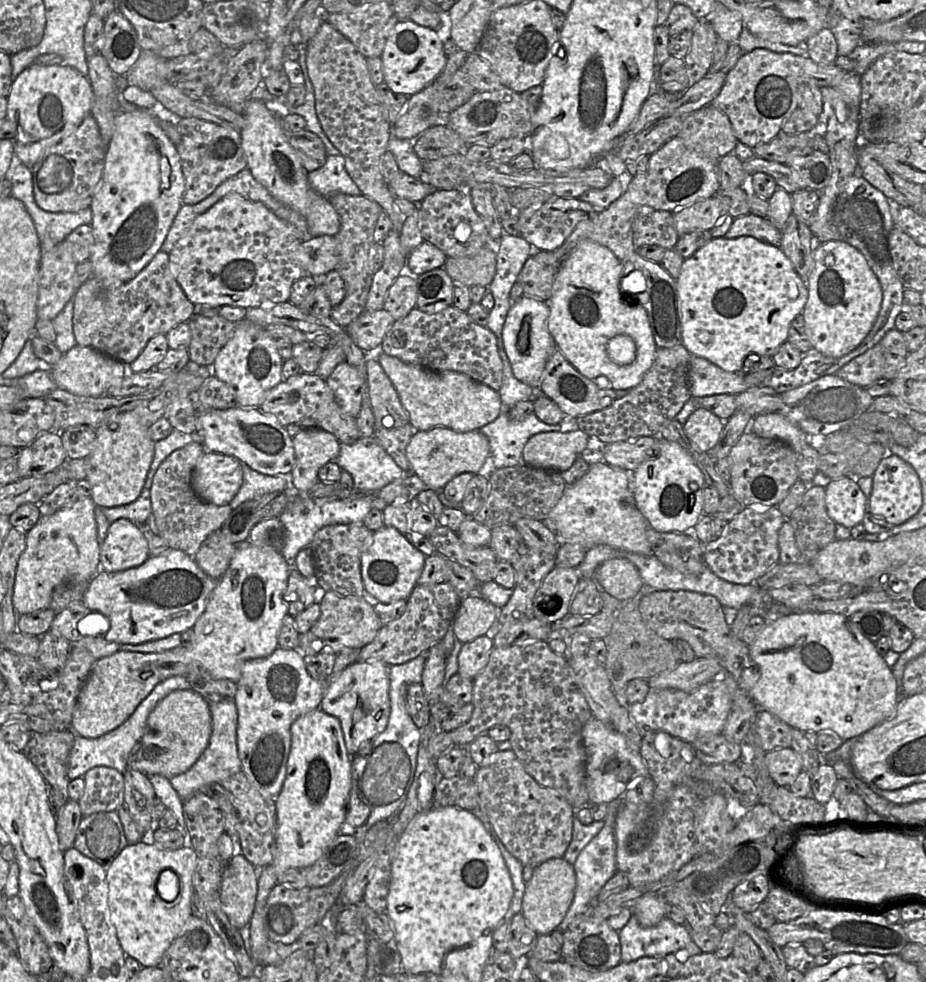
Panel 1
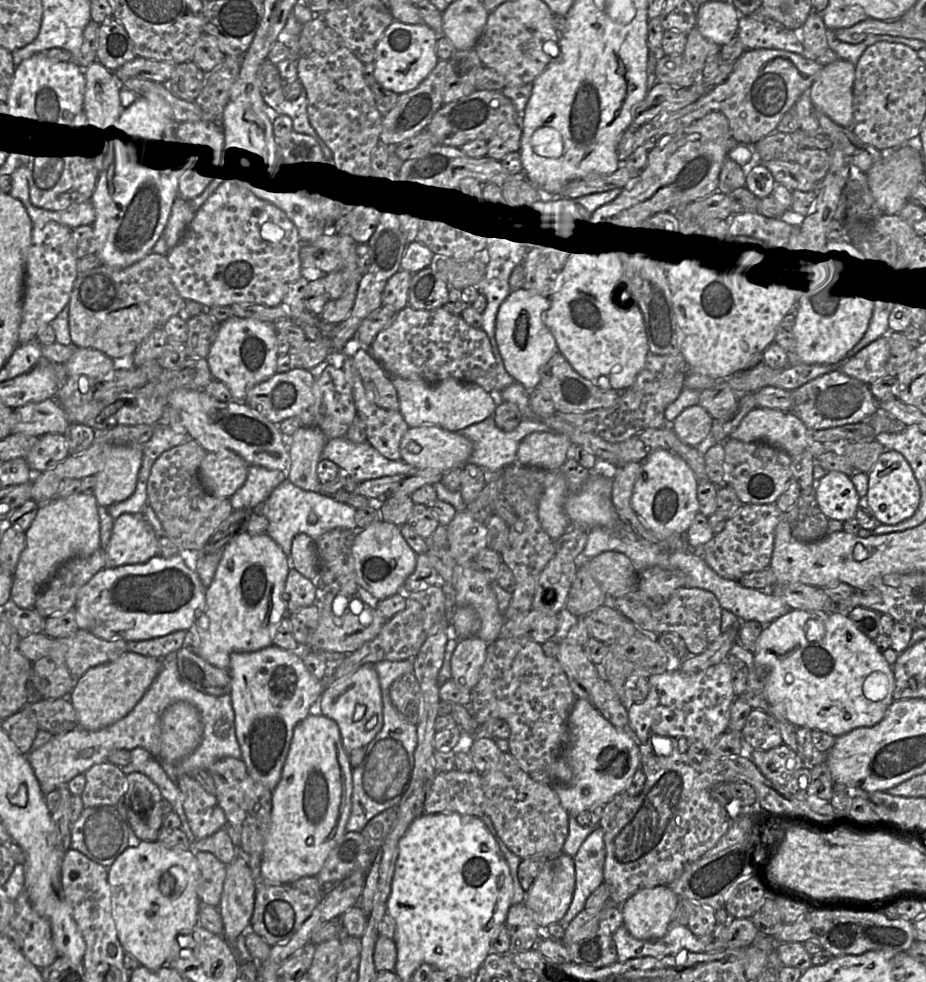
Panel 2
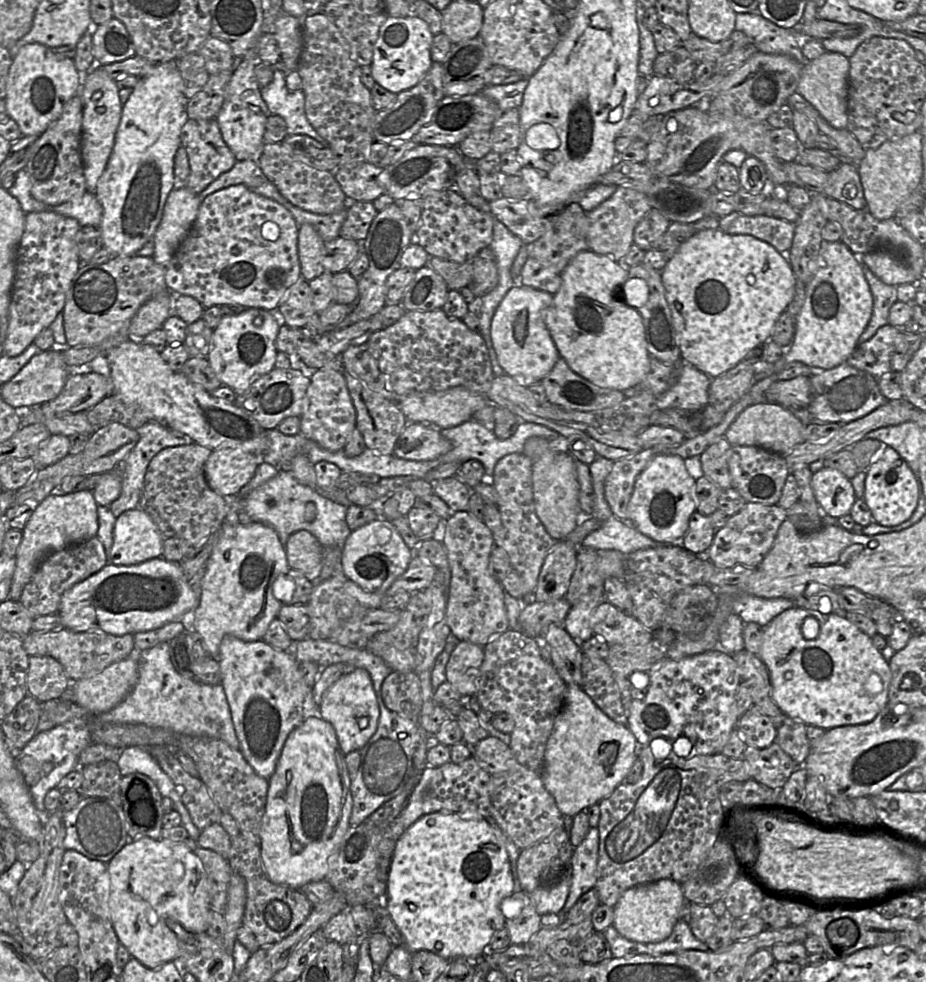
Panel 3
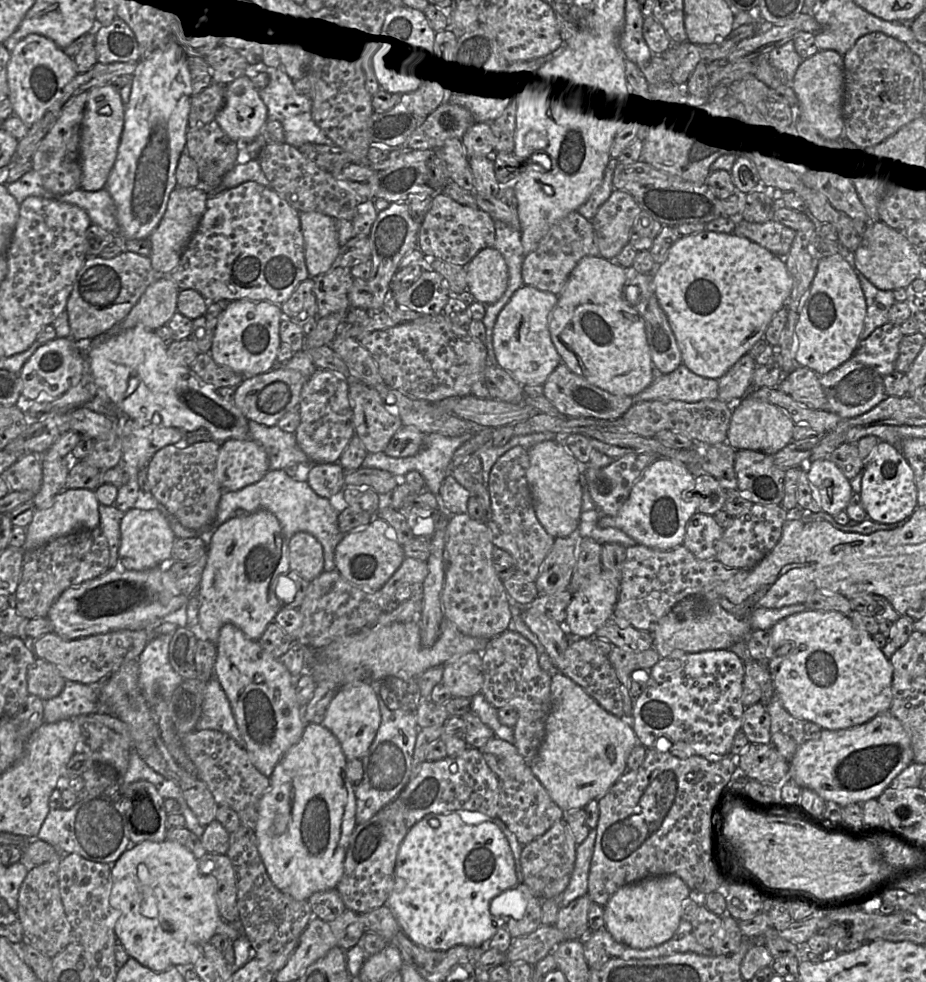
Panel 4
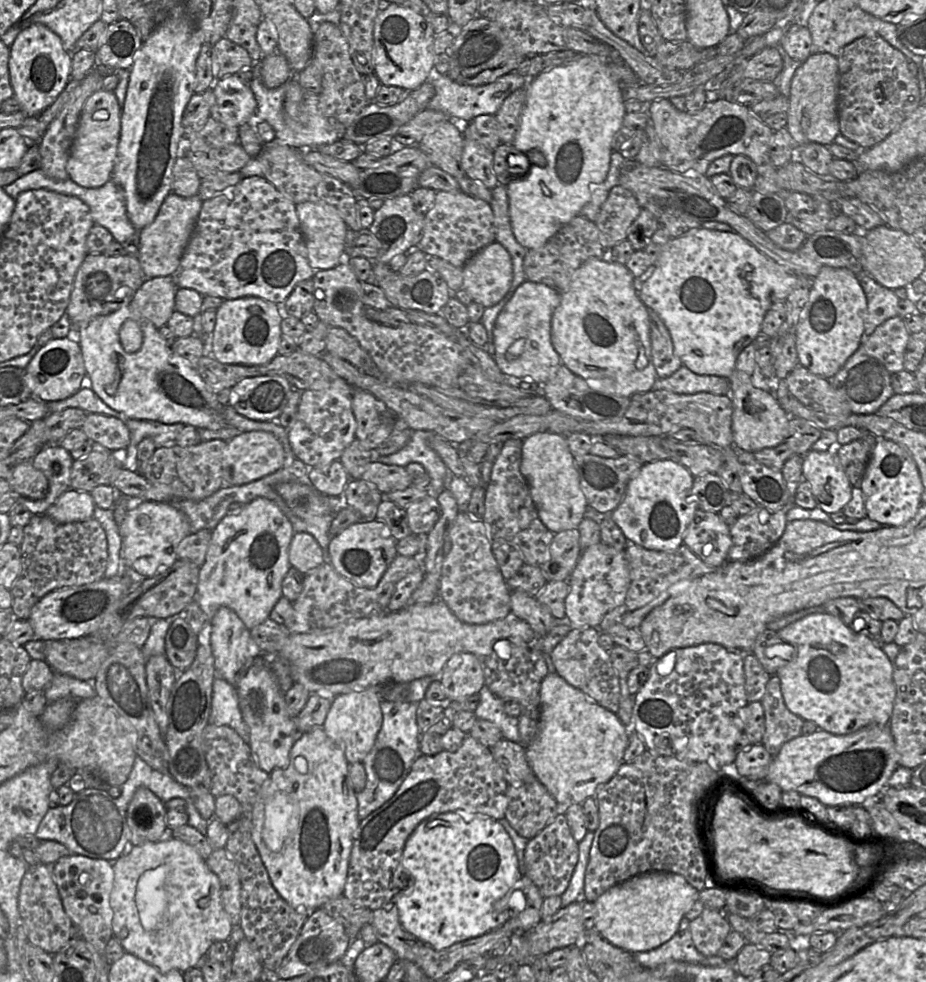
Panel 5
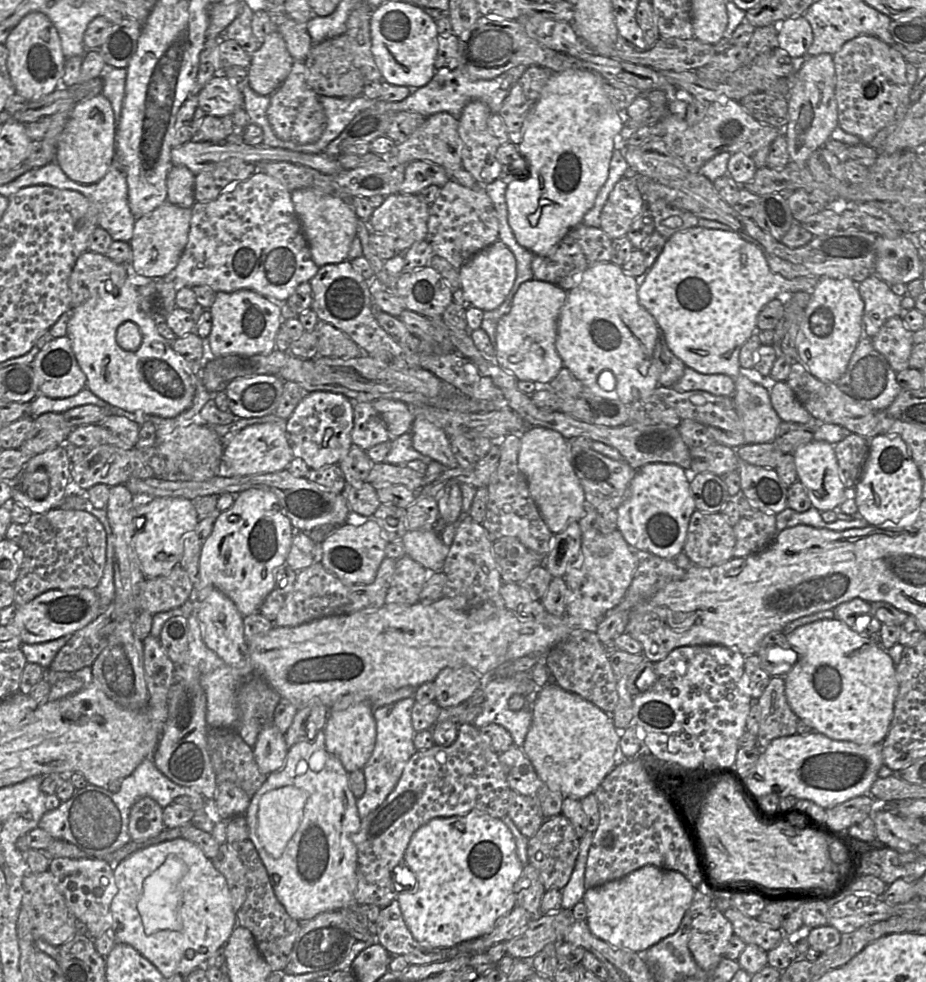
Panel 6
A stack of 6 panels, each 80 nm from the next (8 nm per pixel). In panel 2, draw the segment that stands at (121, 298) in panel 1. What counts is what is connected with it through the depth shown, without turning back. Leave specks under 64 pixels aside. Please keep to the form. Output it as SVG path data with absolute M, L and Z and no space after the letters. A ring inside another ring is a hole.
M152 252L125 268L101 264L78 273L68 302L71 344L77 348L98 350L115 362L128 362L142 340L153 330L163 328L172 316L183 315L186 300L173 286L170 273L167 255Z

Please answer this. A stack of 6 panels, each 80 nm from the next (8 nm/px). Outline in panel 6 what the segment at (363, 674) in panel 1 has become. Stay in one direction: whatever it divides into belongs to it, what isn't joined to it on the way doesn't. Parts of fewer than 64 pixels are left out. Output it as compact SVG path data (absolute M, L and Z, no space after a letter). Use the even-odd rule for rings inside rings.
M358 702L343 710L329 710L324 727L326 749L340 760L349 774L363 770L373 752L376 741L376 722L373 710L368 702Z

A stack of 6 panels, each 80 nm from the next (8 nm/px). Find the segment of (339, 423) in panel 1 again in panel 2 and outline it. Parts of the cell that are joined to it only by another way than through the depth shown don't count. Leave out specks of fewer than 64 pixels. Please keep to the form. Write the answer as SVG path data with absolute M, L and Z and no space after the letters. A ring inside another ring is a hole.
M293 368L285 373L276 372L268 380L252 387L244 403L276 425L285 419L295 417L301 421L303 426L318 427L321 394L315 380L316 378L310 371L303 368Z

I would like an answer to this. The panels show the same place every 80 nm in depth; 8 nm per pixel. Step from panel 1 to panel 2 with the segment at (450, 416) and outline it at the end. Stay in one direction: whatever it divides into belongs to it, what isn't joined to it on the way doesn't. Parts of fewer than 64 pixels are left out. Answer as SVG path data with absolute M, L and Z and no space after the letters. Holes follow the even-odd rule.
M392 377L400 403L400 412L409 427L438 426L457 432L493 416L499 400L475 383L447 378L436 384Z

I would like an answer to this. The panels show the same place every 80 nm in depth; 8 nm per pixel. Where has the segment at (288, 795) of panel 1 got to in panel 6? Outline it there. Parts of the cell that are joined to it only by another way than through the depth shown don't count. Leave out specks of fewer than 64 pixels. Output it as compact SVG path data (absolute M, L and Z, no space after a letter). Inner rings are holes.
M324 730L313 733L313 739L298 742L289 748L284 767L267 775L266 781L251 797L244 816L249 837L268 872L274 893L290 917L301 923L323 912L359 906L355 900L358 859L355 837L362 819L358 813L357 798L349 786L349 773L340 760L327 751ZM315 752L323 752L325 756L323 769L314 772L309 768L306 773L297 774L298 762L305 760L308 763L309 757ZM285 786L300 788L307 798L299 828L283 854L274 858L262 845L257 834L259 802L267 792Z

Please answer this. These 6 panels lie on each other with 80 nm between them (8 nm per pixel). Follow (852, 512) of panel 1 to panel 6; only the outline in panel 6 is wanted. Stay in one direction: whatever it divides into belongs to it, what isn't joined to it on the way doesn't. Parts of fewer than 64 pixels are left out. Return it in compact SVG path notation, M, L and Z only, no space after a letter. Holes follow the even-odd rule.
M812 440L797 448L793 453L793 457L797 470L797 481L805 487L812 507L820 512L839 510L840 505L845 500L846 487L840 475L835 445L826 441Z

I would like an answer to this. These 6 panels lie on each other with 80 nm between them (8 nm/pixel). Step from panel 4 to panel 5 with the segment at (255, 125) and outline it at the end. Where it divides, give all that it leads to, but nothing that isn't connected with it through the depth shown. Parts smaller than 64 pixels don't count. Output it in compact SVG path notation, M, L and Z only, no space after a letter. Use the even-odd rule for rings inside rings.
M237 75L217 79L211 88L215 103L210 116L214 119L236 127L254 119L257 108L254 93Z

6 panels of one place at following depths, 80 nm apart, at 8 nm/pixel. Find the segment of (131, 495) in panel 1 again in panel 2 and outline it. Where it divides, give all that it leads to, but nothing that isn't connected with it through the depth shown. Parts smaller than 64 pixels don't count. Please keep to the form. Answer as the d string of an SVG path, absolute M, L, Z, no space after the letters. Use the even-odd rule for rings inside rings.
M106 446L104 466L96 476L93 495L99 506L109 507L128 499L135 491L142 463L140 446Z

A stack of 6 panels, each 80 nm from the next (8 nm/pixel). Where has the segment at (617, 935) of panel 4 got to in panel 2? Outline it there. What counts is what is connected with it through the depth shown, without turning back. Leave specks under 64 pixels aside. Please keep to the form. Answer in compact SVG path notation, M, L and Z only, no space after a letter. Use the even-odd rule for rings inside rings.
M668 886L644 888L622 905L623 926L639 940L653 940L668 931L680 897Z

